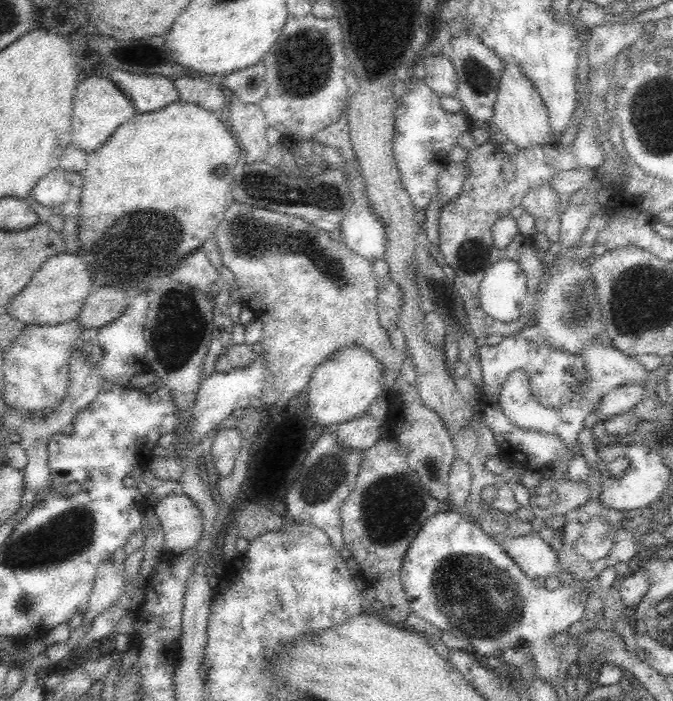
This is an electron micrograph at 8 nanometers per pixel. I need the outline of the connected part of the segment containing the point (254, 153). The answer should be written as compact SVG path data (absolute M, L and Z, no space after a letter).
M236 95L230 100L228 130L244 150L247 163L264 161L269 151L266 129L269 127L259 104L245 104Z

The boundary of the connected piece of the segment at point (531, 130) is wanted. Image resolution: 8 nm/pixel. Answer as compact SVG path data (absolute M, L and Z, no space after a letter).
M504 63L504 71L497 92L497 102L493 110L492 126L500 131L507 140L516 144L518 149L530 146L557 143L550 127L549 115L539 92L526 79L522 69L516 64Z

